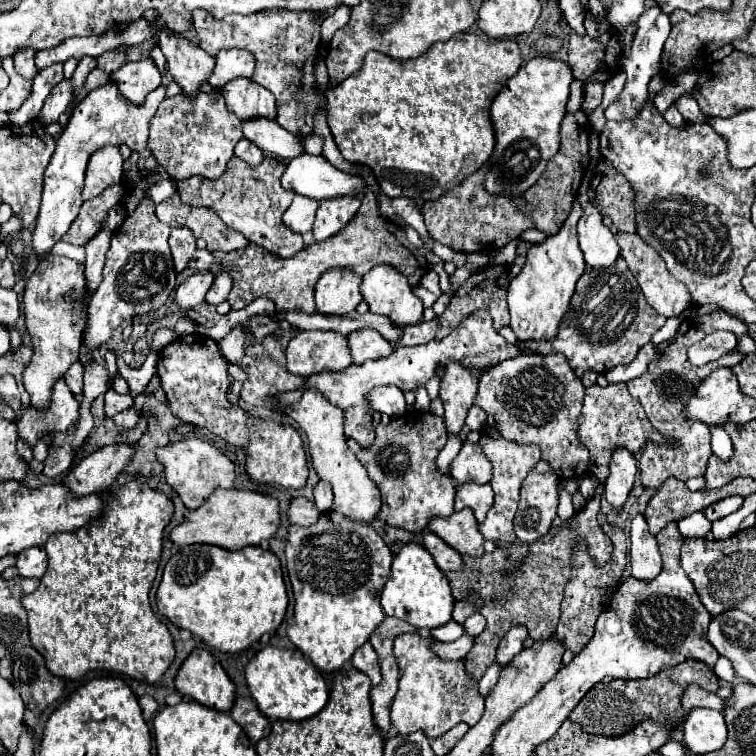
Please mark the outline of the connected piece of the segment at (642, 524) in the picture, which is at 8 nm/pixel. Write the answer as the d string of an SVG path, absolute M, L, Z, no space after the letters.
M636 516L630 528L630 572L638 580L654 580L662 570L662 558L658 554L658 542L648 532L644 516Z

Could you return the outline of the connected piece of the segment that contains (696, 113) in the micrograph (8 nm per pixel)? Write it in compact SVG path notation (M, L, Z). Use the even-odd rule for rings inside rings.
M684 94L678 102L676 102L678 110L682 112L686 122L706 122L706 116L700 112L700 106L696 104L696 100L690 94Z

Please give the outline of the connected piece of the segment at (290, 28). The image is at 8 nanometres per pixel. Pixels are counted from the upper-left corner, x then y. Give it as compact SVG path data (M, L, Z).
M198 8L194 12L194 30L200 48L210 56L216 56L220 48L244 48L252 52L256 58L256 76L250 80L276 96L276 122L294 134L308 136L312 134L312 120L318 108L314 66L318 58L320 22L316 20L316 14L326 18L328 10L268 10L252 16L228 14L222 20L216 20L210 12Z

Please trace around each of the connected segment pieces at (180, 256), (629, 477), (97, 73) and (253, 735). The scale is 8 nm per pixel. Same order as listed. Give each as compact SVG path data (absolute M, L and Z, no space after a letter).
M174 228L170 232L168 242L170 242L172 258L174 258L174 268L176 268L176 272L182 272L186 268L186 262L192 256L192 252L196 250L196 238L192 236L192 232L188 232L188 228Z
M614 448L610 456L610 476L604 482L604 496L614 508L622 508L626 502L634 480L636 480L636 458L626 448Z
M95 68L91 71L86 79L85 88L87 91L91 91L97 87L105 85L109 81L109 74L105 73L99 68Z
M238 696L238 702L234 702L234 708L230 710L230 716L234 718L236 724L240 724L246 732L246 736L250 738L252 744L256 744L258 740L262 740L264 736L268 736L270 732L270 722L266 716L262 716L254 702L250 704L252 700L250 698L244 698L244 696Z

